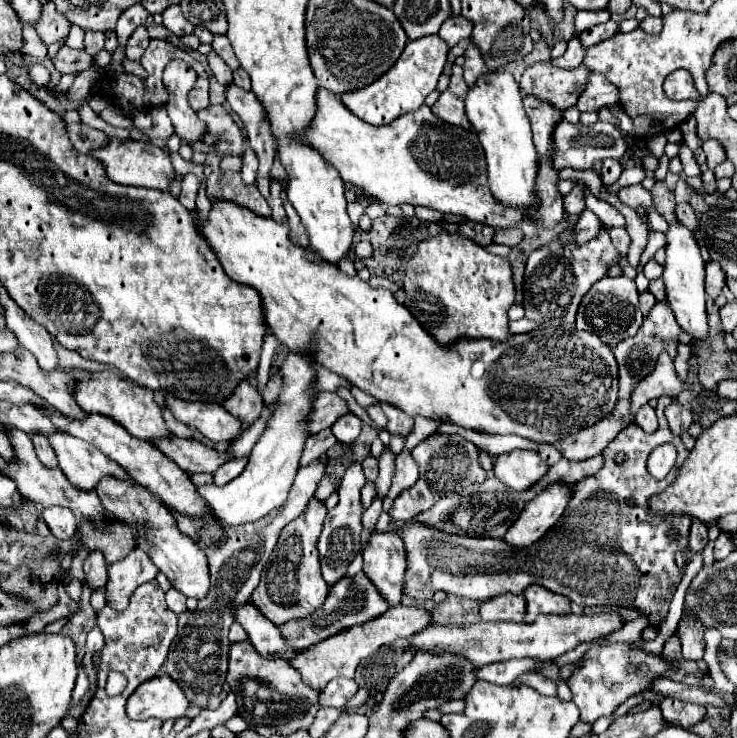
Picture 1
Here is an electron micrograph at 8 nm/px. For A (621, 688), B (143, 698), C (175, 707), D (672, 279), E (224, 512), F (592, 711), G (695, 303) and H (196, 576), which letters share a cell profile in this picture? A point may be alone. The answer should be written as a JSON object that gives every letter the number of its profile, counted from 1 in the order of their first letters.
{"A":1,"B":2,"C":2,"D":3,"E":4,"F":1,"G":3,"H":5}

